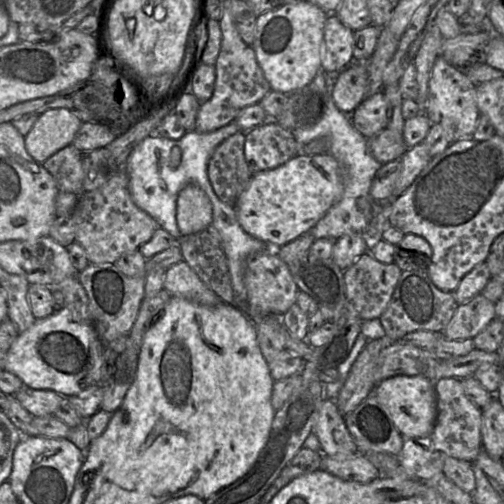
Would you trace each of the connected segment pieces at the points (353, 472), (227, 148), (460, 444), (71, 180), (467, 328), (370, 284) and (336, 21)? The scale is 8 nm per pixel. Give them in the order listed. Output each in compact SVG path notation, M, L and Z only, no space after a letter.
M363 453L345 460L324 455L320 469L343 480L359 483L369 483L381 476L378 468Z
M238 132L220 143L211 155L207 172L217 197L235 206L252 179L244 154L246 132Z
M438 378L434 380L437 395L437 418L430 439L434 447L446 456L472 462L482 447L482 410L465 395L462 379Z
M70 144L42 163L57 182L59 192L70 192L77 196L84 192L81 157L82 152Z
M480 293L458 305L442 333L448 340L473 339L495 318L495 303Z
M366 251L344 270L345 295L360 318L380 318L389 303L402 270L393 262L384 264Z
M335 13L328 14L322 50L322 69L325 72L337 74L354 61L353 32Z

